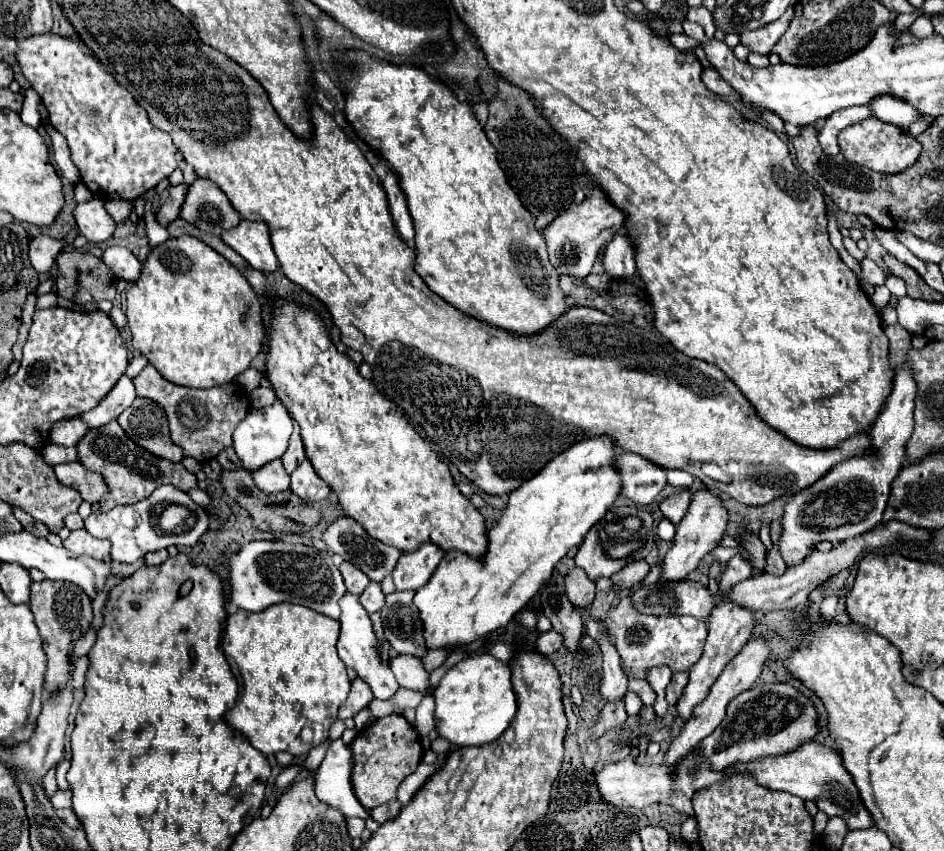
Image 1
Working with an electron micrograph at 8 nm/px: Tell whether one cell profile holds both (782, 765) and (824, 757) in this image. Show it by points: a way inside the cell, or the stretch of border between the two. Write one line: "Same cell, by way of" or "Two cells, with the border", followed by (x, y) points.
Same cell, by way of (811, 772)

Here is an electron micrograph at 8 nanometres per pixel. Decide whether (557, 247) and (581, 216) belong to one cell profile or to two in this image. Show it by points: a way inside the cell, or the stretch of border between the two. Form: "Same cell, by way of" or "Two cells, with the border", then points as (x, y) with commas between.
Same cell, by way of (558, 240)

